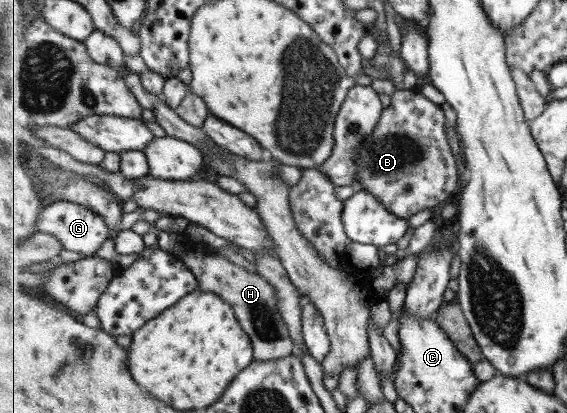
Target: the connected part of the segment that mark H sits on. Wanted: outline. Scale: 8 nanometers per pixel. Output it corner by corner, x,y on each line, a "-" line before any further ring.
185,252
181,259
198,277
201,290
216,293
232,306
235,315
239,315
239,323
243,323
243,329
254,343
255,360
281,359
296,352
297,347
291,337
288,323
283,318
283,312
279,310
279,299
273,283
257,271
241,268
221,255

